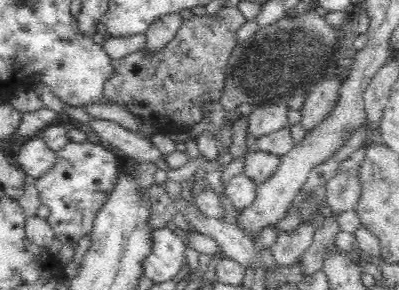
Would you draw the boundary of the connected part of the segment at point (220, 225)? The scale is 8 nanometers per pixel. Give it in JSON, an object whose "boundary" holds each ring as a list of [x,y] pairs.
{"boundary":[[[167,178],[164,188],[168,196],[174,199],[178,211],[187,218],[193,229],[215,239],[221,247],[224,257],[237,260],[245,269],[253,268],[256,272],[256,269],[261,265],[261,259],[253,239],[247,237],[235,223],[213,216],[205,216],[196,204],[191,204],[183,198],[181,195],[183,187],[177,181]]]}

